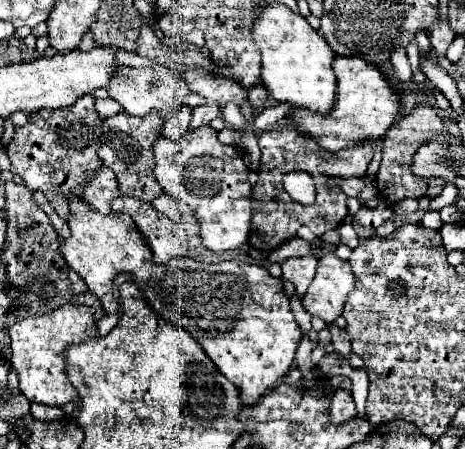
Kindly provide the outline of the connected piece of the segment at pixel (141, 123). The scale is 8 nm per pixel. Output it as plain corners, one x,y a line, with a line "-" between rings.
118,113
116,117
104,119
102,129
106,133
106,143
98,149
98,155
102,157
104,165
116,173
122,195
140,197
146,203
152,203
156,197
160,197
164,191
154,177
152,155
152,143
158,135
162,135
162,119
158,113
150,113
150,117
132,117
128,113

